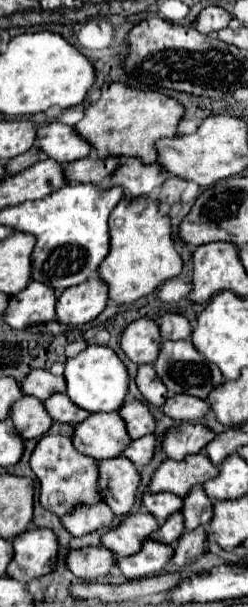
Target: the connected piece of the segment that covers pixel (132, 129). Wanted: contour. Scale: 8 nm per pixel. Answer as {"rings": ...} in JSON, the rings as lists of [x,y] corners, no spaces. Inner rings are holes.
{"rings":[[[107,83],[101,87],[101,99],[87,107],[85,117],[75,125],[75,131],[93,145],[99,157],[123,155],[141,157],[143,163],[157,161],[155,143],[163,137],[175,137],[179,121],[185,115],[185,107],[159,91],[139,91],[125,83]]]}

